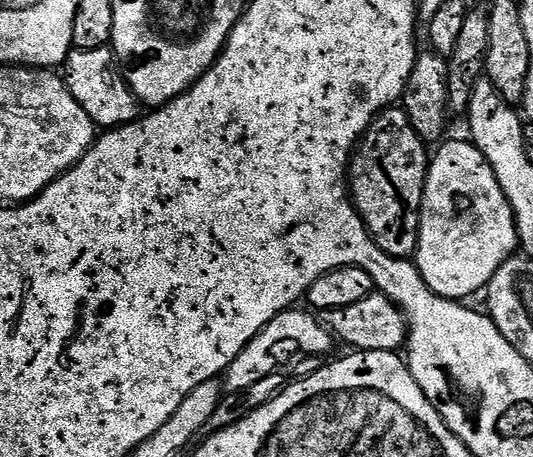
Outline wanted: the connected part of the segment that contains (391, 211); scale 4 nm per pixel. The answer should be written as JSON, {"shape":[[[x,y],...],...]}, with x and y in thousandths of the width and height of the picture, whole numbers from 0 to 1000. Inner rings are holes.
{"shape":[[[756,234],[722,236],[698,260],[698,274],[675,300],[653,361],[657,435],[668,449],[668,466],[683,479],[698,525],[719,551],[734,560],[765,565],[779,554],[788,510],[788,453],[795,440],[795,409],[803,387],[807,324],[769,276],[769,258]]]}

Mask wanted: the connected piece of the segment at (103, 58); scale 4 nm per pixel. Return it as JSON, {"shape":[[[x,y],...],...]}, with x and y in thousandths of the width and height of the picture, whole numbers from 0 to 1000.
{"shape":[[[137,103],[116,142],[116,164],[131,206],[139,206],[139,223],[146,223],[146,232],[169,249],[182,282],[227,280],[233,271],[248,271],[263,260],[266,223],[250,206],[208,103],[169,109]]]}

